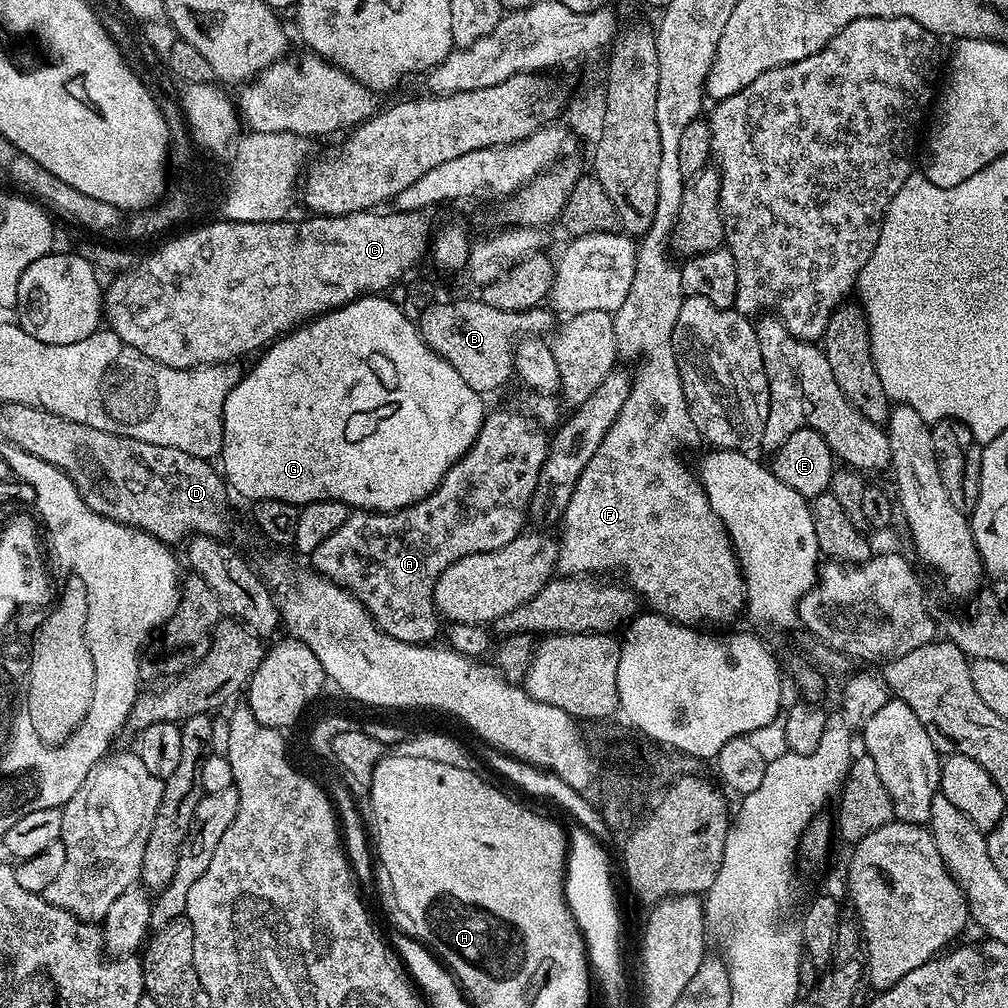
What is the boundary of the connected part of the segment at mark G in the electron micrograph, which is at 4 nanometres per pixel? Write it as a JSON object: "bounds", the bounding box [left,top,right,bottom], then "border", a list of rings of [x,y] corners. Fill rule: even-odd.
{"bounds":[219,294,485,512],"border":[[[384,294],[360,296],[349,304],[343,304],[332,312],[326,312],[323,316],[317,316],[299,325],[295,330],[267,345],[263,353],[265,356],[249,372],[245,371],[239,382],[230,390],[224,407],[224,449],[220,451],[219,459],[224,460],[222,472],[227,483],[233,489],[240,488],[245,501],[278,498],[282,502],[303,506],[319,500],[337,500],[352,510],[396,512],[429,496],[440,485],[450,466],[457,464],[474,446],[480,427],[484,425],[485,397],[466,386],[462,374],[458,374],[458,370],[454,370],[450,362],[430,350],[428,343],[420,337],[419,327],[414,323],[413,317],[411,320],[394,301],[387,300],[386,297]]]}

